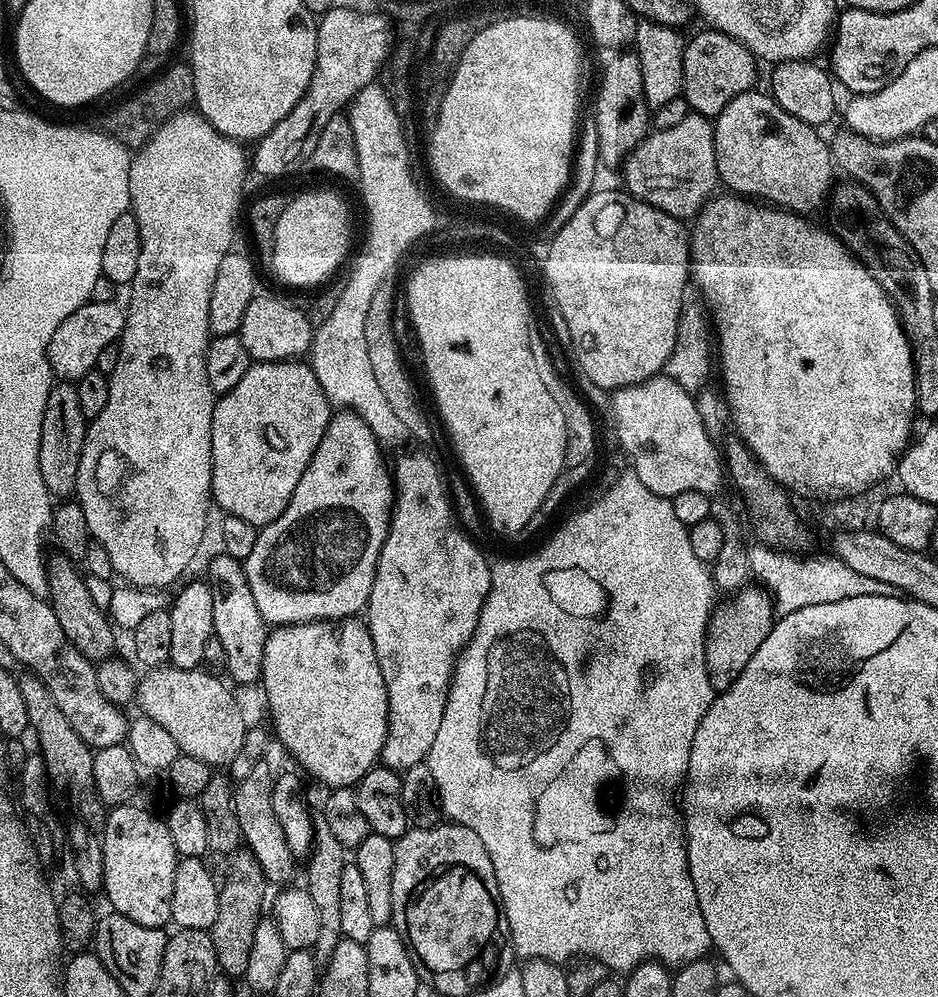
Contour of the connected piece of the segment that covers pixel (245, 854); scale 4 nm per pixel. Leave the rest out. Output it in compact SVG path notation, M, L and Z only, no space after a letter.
M240 850L231 857L232 865L228 868L228 877L219 881L218 887L218 914L214 917L214 926L212 927L212 941L214 942L214 954L216 955L217 969L225 977L243 978L246 974L246 966L250 963L250 946L254 946L254 930L258 926L258 922L262 918L263 910L266 908L266 900L264 904L264 888L266 889L266 881L262 874L262 866L258 866L258 862L253 858L251 852Z

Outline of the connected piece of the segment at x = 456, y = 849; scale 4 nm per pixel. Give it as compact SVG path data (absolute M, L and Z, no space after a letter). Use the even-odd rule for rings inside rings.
M441 822L432 828L409 827L408 831L395 841L394 850L394 902L392 910L400 910L402 902L398 898L398 888L412 888L418 880L422 880L428 872L448 864L460 862L478 870L482 876L494 876L494 862L490 862L490 854L486 854L486 846L482 846L482 838L461 824Z

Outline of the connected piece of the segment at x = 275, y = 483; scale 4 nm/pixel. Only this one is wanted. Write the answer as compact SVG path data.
M299 359L253 362L246 370L246 374L242 374L238 386L234 386L234 390L223 393L214 406L212 415L212 498L215 507L220 507L221 513L250 522L258 530L274 522L274 518L278 518L286 510L294 494L294 486L298 486L302 474L306 474L306 466L310 466L310 458L314 458L314 450L318 450L318 442L322 442L322 434L326 434L326 426L333 415L333 409L329 405L322 386L318 386L318 378L314 378L311 363L301 362Z

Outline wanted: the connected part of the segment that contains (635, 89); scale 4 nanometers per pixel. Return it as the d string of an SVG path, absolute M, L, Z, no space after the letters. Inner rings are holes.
M612 50L607 56L592 115L597 123L601 161L606 164L608 162L620 164L648 134L650 109L645 102L641 64L635 51Z

